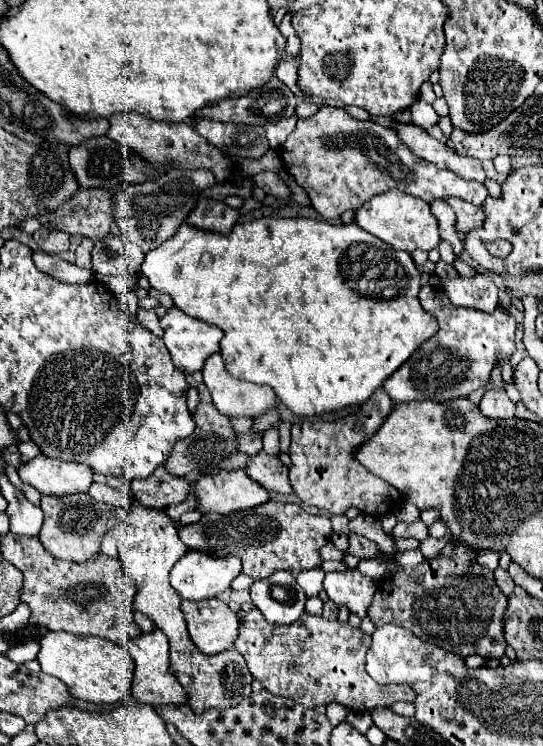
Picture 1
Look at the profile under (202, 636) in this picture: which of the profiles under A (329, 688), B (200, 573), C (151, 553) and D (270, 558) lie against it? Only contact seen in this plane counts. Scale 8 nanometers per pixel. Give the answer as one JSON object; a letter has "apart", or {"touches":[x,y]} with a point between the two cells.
{"A":{"touches":[236,634]},"B":{"touches":[199,601]},"C":{"touches":[191,638]},"D":"apart"}

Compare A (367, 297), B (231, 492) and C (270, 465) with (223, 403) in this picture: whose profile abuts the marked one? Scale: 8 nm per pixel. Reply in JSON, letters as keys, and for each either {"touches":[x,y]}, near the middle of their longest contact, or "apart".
{"A":{"touches":[245,380]},"B":"apart","C":"apart"}

